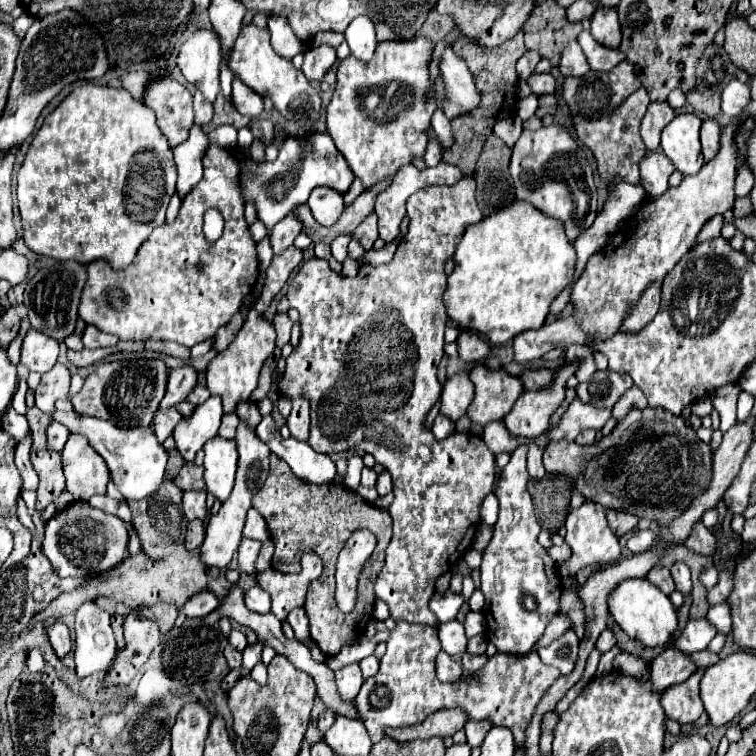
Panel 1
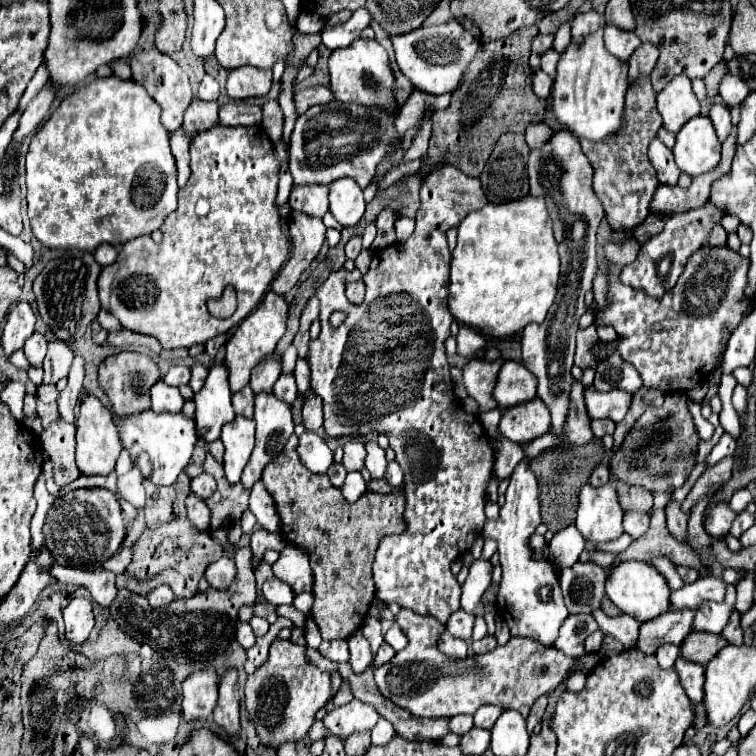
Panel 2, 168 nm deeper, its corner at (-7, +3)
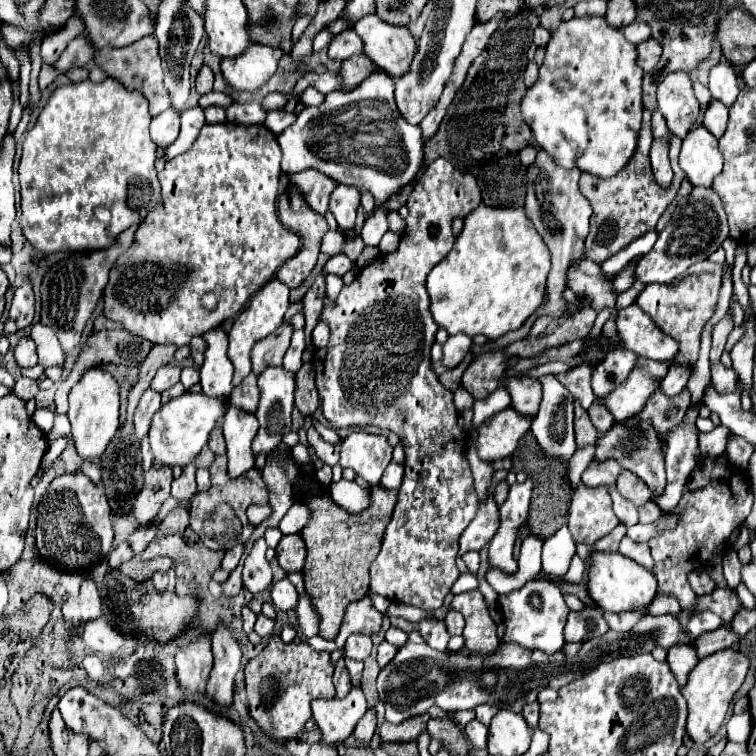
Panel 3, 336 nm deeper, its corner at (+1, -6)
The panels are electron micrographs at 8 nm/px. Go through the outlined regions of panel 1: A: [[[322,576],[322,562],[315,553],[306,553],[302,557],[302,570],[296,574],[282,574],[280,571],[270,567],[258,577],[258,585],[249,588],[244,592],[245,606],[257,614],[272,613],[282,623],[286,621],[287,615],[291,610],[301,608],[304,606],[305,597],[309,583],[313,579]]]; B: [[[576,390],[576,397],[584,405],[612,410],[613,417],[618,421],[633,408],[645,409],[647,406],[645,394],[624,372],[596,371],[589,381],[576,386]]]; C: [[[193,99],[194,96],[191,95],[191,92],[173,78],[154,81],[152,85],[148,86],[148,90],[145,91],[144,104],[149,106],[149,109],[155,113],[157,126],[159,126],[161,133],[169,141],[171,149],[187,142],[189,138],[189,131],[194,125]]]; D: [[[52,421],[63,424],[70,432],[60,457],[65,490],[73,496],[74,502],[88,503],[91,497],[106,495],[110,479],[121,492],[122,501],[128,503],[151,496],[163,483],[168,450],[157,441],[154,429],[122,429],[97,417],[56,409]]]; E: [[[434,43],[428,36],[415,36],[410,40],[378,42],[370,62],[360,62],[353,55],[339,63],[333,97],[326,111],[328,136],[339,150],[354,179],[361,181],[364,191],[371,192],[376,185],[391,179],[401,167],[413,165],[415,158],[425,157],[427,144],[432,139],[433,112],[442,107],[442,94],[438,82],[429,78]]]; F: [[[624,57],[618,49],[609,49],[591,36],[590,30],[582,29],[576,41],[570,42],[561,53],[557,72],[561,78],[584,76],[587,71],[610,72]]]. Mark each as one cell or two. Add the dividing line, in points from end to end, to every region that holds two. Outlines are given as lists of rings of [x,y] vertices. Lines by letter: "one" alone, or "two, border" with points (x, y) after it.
A: two, border (258, 585), (270, 597), (270, 612)
B: two, border (634, 385), (614, 403), (612, 409)
C: one
D: two, border (70, 434), (79, 433), (86, 438), (103, 460), (110, 478)
E: one
F: two, border (577, 41), (584, 56), (590, 70)

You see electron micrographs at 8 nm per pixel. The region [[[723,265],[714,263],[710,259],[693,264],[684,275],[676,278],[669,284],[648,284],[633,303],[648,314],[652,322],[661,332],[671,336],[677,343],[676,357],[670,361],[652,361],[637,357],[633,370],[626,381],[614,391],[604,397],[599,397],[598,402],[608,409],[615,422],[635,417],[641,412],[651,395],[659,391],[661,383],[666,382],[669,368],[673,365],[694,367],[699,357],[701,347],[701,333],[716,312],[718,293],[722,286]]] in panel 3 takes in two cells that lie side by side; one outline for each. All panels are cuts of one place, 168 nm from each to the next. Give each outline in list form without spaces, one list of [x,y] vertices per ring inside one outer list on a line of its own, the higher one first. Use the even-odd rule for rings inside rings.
[[[710,259],[693,264],[684,275],[669,284],[648,284],[633,303],[648,314],[661,332],[671,336],[677,343],[676,357],[670,361],[652,361],[637,357],[633,369],[645,369],[659,383],[666,382],[669,368],[673,365],[694,367],[699,357],[701,333],[716,312],[718,293],[722,286],[723,265]]]
[[[633,369],[624,383],[608,395],[599,397],[598,402],[609,410],[615,422],[620,422],[641,412],[651,395],[659,391],[660,385],[645,369]]]

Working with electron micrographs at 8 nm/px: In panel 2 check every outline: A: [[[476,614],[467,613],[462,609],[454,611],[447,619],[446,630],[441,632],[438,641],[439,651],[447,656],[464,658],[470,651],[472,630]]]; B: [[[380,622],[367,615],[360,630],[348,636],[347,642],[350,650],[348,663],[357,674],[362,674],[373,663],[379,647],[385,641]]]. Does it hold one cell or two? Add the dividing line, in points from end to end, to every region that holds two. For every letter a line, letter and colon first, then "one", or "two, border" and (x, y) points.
A: two, border (446, 628), (452, 635), (469, 643)
B: two, border (360, 629), (369, 644), (373, 660)

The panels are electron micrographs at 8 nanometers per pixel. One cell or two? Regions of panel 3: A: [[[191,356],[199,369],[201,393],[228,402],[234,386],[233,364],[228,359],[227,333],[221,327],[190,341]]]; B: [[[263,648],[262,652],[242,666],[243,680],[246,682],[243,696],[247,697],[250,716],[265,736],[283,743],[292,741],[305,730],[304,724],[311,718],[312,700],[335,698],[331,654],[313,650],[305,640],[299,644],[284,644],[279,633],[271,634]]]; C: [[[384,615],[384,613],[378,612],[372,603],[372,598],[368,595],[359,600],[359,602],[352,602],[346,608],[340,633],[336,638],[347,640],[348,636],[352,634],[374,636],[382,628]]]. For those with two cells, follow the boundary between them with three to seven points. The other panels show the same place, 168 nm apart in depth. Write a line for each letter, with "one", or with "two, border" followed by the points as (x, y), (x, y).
A: two, border (204, 337), (203, 339), (206, 342), (204, 359), (198, 368)
B: one
C: one

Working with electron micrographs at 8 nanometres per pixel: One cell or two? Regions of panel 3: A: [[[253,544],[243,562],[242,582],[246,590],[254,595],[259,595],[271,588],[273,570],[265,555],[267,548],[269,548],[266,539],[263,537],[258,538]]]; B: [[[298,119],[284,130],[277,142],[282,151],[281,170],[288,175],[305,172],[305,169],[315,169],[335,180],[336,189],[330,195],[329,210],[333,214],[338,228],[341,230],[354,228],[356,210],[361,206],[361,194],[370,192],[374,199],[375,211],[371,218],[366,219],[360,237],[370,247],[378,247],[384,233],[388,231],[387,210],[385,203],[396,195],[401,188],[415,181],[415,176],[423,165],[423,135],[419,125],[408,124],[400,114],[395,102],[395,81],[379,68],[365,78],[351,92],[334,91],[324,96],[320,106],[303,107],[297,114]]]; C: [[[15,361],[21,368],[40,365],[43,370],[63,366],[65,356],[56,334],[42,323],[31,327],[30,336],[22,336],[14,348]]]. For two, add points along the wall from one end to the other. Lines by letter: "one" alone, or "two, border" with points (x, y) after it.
A: one
B: two, border (337, 185), (339, 183), (349, 184), (360, 195)
C: two, border (29, 336), (36, 346), (38, 364)

